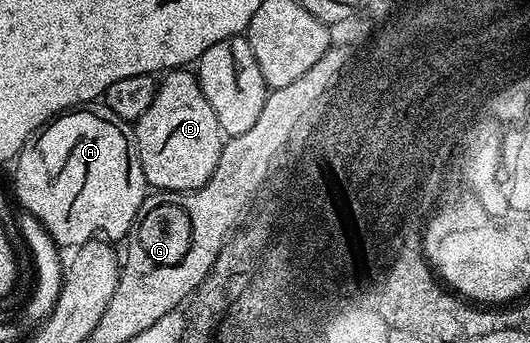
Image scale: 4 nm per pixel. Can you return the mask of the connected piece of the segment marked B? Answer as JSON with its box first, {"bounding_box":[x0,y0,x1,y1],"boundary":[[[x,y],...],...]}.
{"bounding_box":[133,69,224,191],"boundary":[[[175,69],[165,72],[156,89],[156,97],[152,97],[152,105],[148,105],[147,111],[136,120],[133,128],[144,177],[151,188],[160,191],[194,191],[204,186],[208,177],[212,177],[216,161],[220,161],[224,142],[220,121],[216,121],[216,113],[212,113],[212,105],[208,105],[208,97],[204,97],[193,70]]]}

